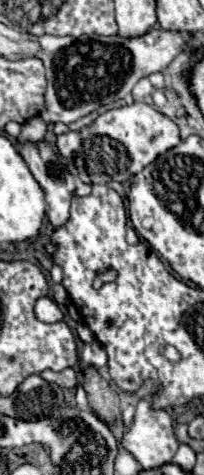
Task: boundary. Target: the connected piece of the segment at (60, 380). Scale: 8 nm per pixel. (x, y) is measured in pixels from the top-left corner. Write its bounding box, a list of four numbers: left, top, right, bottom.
[42,369,76,387]

